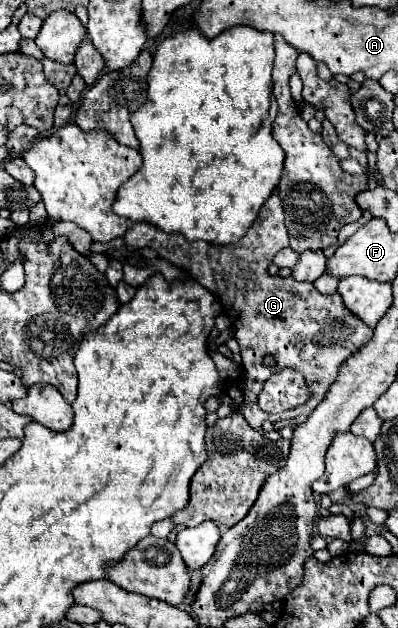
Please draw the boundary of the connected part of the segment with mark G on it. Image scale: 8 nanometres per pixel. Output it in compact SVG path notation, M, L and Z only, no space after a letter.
M277 192L267 198L267 204L263 204L259 210L257 220L237 244L219 246L203 240L189 242L183 234L167 234L147 222L131 224L123 240L133 248L155 248L161 258L177 268L189 270L191 276L215 296L221 292L223 300L235 300L229 302L225 310L235 324L235 338L241 346L243 368L249 368L249 374L245 374L241 380L229 382L225 390L233 398L233 412L241 412L251 426L259 426L263 420L269 420L269 414L259 414L253 410L255 396L261 392L263 382L267 380L269 368L263 366L265 354L275 356L277 368L299 370L311 386L313 402L319 404L325 398L329 384L335 382L339 364L365 346L373 336L373 330L345 308L339 292L321 294L309 282L269 276L267 268L273 264L275 254L289 246L285 212Z

